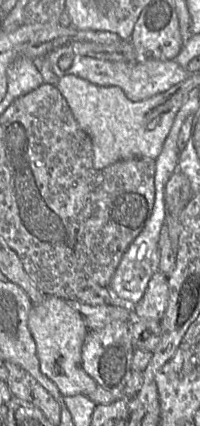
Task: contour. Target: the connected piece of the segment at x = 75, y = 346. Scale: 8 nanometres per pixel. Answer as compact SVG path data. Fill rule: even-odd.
M45 296L41 303L33 305L30 310L28 326L36 345L41 372L58 387L64 397L87 396L96 390L97 383L82 366L82 346L89 328L81 314L66 299Z

